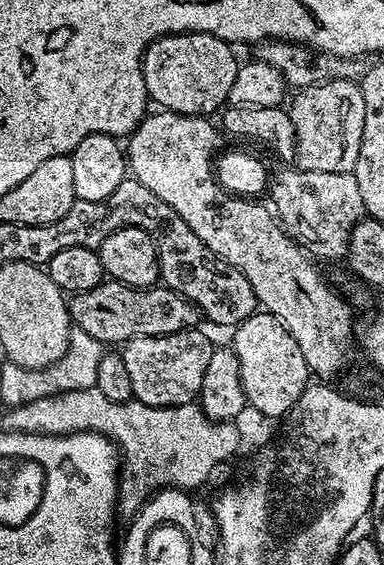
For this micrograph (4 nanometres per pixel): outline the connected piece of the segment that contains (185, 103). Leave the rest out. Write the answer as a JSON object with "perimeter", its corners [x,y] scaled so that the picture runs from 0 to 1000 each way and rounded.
{"perimeter":[[[427,60],[406,67],[367,101],[367,140],[378,145],[391,175],[411,181],[406,186],[417,193],[443,195],[448,202],[555,205],[594,182],[602,149],[612,149],[622,103],[607,97],[607,88],[599,76],[547,60]]]}

